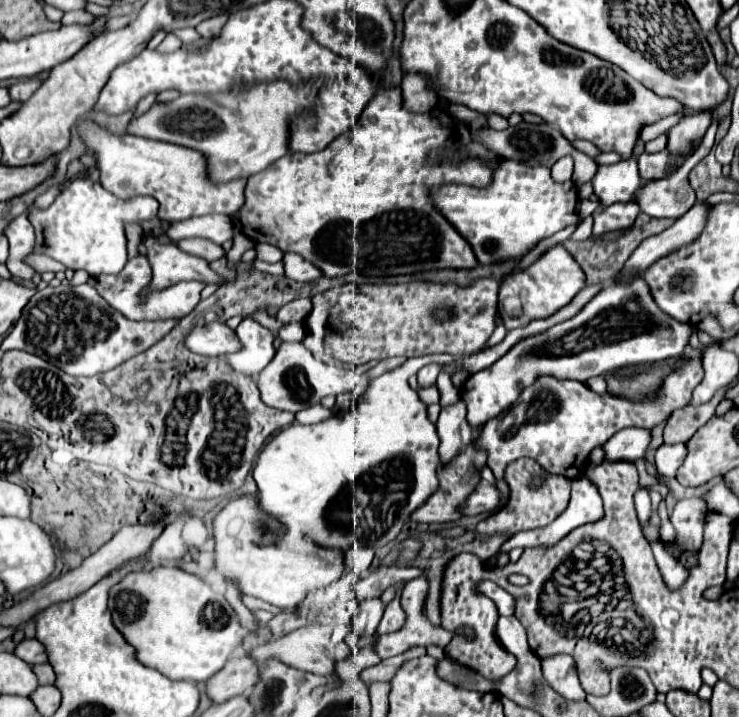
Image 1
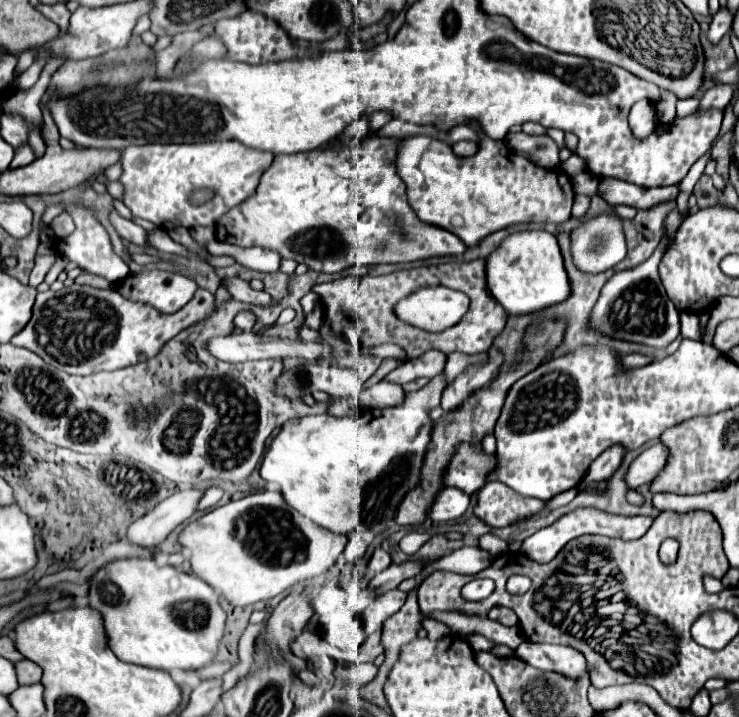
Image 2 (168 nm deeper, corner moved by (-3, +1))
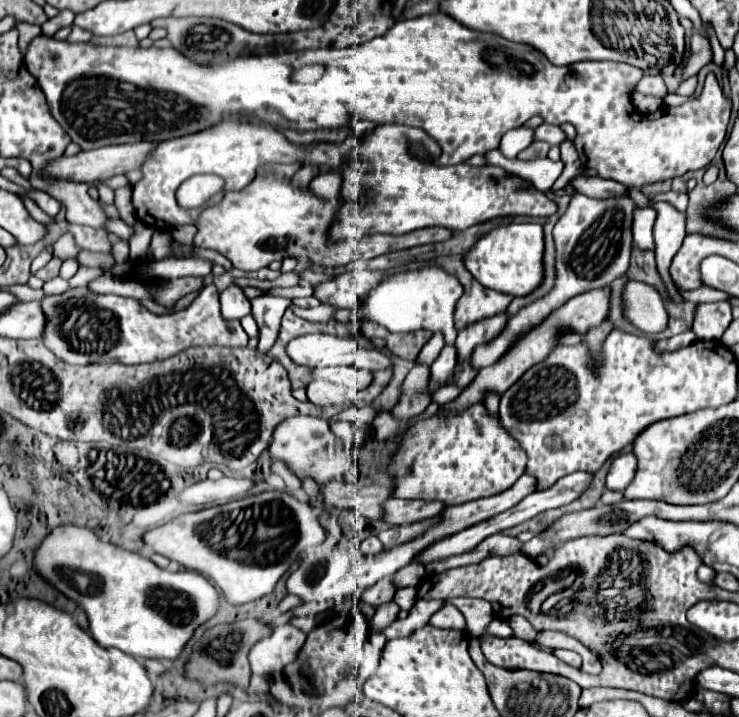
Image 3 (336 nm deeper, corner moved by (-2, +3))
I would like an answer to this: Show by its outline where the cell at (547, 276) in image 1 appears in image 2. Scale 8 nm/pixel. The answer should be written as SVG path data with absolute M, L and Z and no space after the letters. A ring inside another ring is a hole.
M527 230L507 236L485 262L487 288L509 314L527 314L569 298L569 278L553 234L545 230Z

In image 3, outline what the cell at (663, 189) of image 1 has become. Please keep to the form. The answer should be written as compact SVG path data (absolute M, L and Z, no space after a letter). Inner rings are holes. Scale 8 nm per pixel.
M578 176L572 180L572 186L580 194L586 194L590 198L600 198L600 200L620 198L628 194L628 190L620 182L614 182L610 178L598 178L598 176Z

